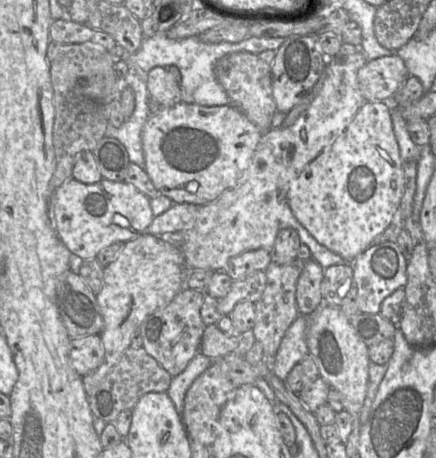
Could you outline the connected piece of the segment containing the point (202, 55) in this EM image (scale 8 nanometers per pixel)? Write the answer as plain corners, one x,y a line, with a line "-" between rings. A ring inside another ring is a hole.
157,34
149,38
144,38
141,47
135,53
129,54
124,52
121,59
127,63
128,68
129,62
133,62
147,73
157,66
166,67
168,65
175,65
179,68
182,75
180,90
181,100
183,102
201,106
224,106
229,105
230,100
223,87
215,78
214,67
216,61
222,56
234,52
244,51
258,54
265,50
276,51
285,39
283,37
249,36
236,43
205,43
198,36
170,39
166,34

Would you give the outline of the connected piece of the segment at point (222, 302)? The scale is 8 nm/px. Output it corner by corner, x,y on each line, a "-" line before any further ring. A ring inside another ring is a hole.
262,270
250,273
243,280
233,281
228,294
223,298
217,299
219,312
222,315
229,315
235,305
243,300
255,303
262,296
266,281
266,273

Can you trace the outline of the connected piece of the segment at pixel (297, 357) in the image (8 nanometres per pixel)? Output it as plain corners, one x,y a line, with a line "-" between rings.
298,315
285,332
278,351
271,362
271,370
284,381
291,369
309,353
306,327
309,315

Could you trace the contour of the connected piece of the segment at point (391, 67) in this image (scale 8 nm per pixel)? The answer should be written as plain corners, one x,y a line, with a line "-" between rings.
396,54
367,60
357,74
360,92
368,102
392,100
408,76
404,61

